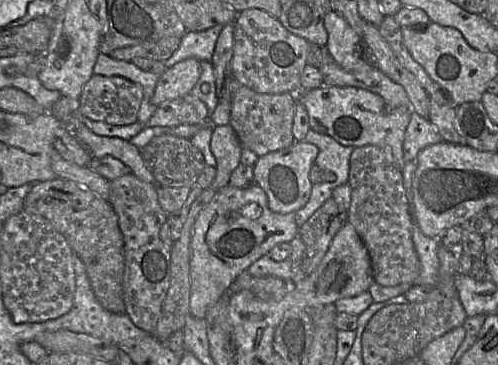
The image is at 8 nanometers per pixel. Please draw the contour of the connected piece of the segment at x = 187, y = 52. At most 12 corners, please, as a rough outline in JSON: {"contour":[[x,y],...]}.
{"contour":[[223,27],[186,32],[163,64],[170,68],[187,58],[211,62]]}

